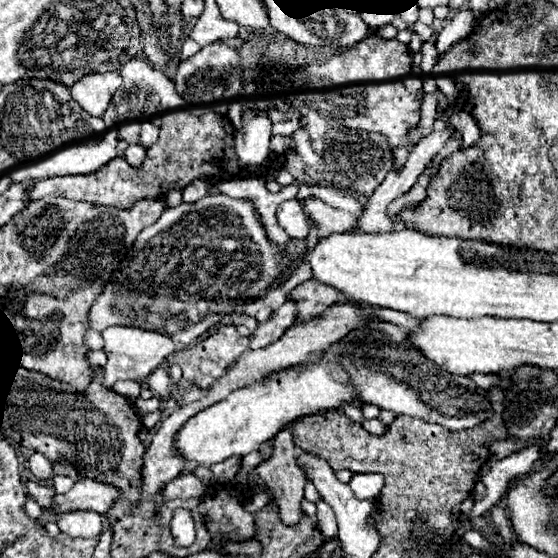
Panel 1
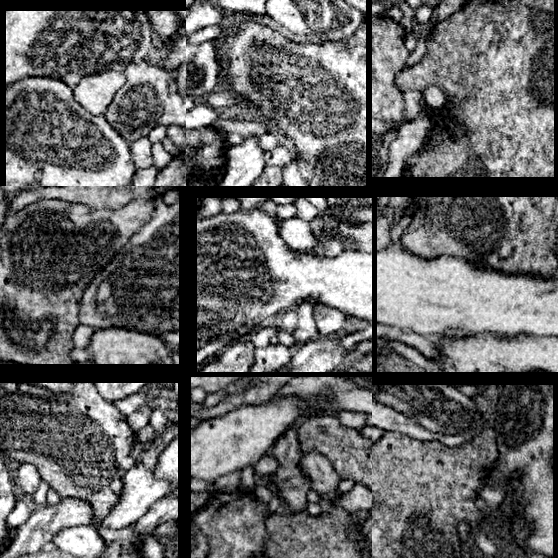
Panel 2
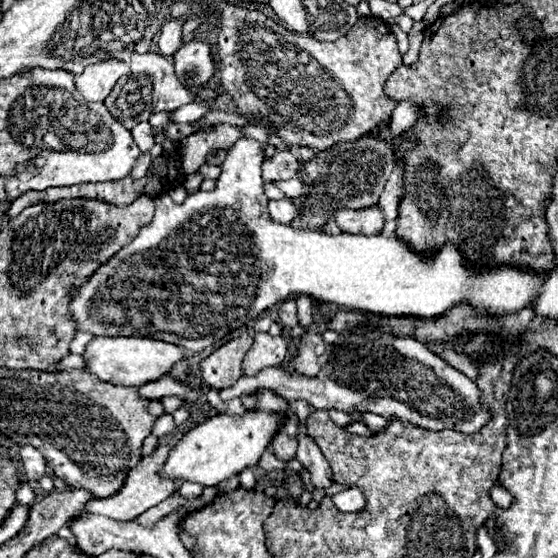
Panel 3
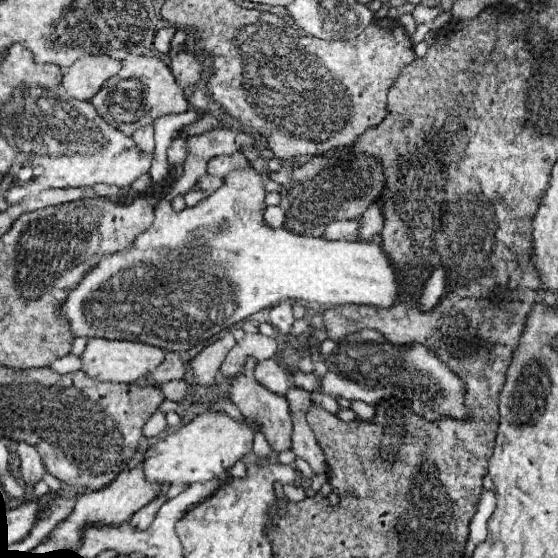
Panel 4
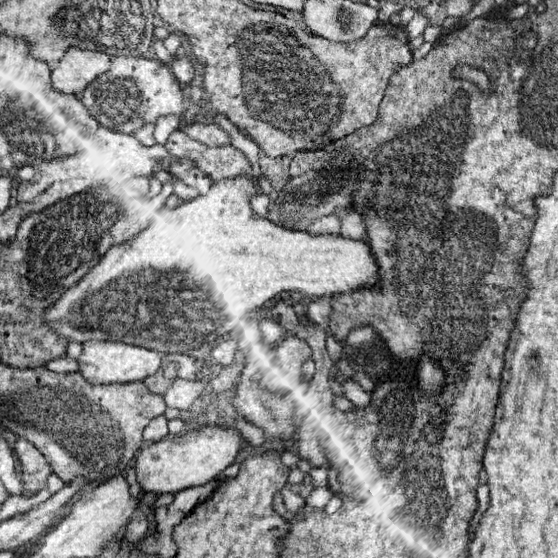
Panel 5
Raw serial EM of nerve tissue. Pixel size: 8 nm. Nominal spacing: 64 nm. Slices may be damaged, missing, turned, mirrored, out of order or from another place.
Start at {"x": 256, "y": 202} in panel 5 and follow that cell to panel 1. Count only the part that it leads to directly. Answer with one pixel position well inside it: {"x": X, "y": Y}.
{"x": 289, "y": 214}

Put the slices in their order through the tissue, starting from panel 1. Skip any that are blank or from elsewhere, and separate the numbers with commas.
1, 2, 3, 4, 5

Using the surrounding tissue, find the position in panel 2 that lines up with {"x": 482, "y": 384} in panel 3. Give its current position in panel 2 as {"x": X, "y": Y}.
{"x": 469, "y": 394}

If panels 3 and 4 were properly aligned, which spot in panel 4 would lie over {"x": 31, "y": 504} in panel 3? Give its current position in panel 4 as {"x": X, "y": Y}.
{"x": 30, "y": 508}

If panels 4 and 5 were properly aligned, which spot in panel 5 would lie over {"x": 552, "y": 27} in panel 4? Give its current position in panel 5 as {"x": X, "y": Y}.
{"x": 545, "y": 28}

